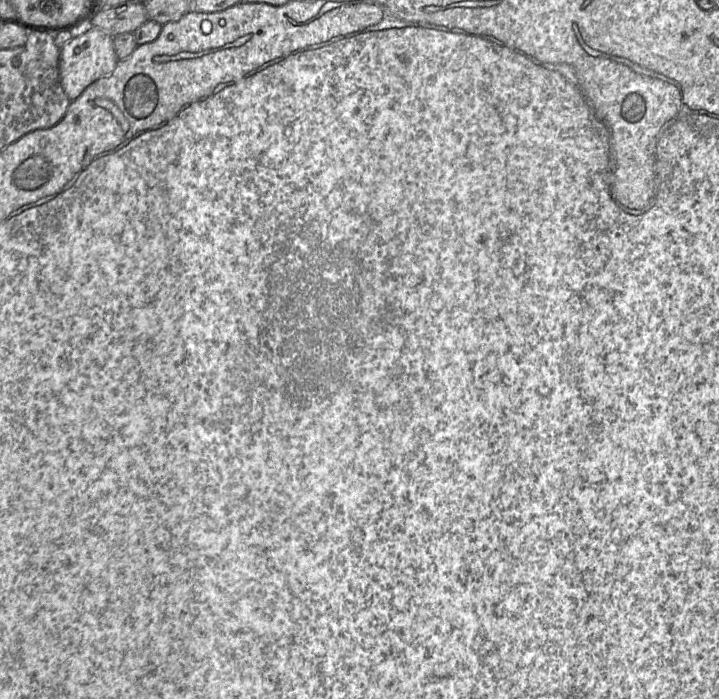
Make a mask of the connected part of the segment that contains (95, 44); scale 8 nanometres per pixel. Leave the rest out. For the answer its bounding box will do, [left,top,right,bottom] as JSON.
[60,26,117,99]

